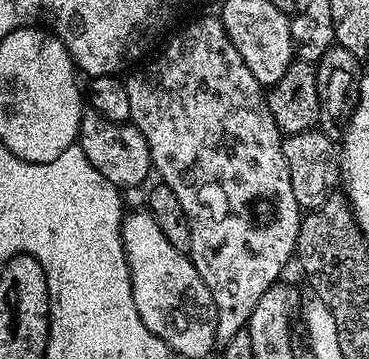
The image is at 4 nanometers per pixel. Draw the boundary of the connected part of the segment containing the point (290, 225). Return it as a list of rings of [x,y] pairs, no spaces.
[[[219,16],[200,17],[192,21],[168,46],[164,54],[153,65],[140,69],[132,78],[127,78],[126,95],[130,95],[131,124],[146,139],[152,156],[152,168],[158,174],[159,180],[172,188],[174,195],[178,195],[178,203],[182,203],[182,211],[186,211],[186,219],[190,223],[190,235],[192,236],[192,248],[190,256],[198,275],[210,287],[210,295],[216,304],[216,340],[220,343],[228,342],[238,335],[238,331],[246,328],[254,307],[258,307],[258,299],[266,295],[266,291],[272,285],[281,280],[280,272],[288,265],[288,260],[293,260],[296,252],[296,240],[300,230],[302,210],[298,199],[294,199],[294,187],[290,187],[290,171],[286,167],[286,155],[282,155],[280,142],[282,134],[278,123],[274,123],[274,115],[270,115],[268,98],[265,86],[250,75],[250,67],[246,67],[242,55],[238,55],[238,47],[230,43],[230,35],[226,35],[226,27],[220,22]]]

